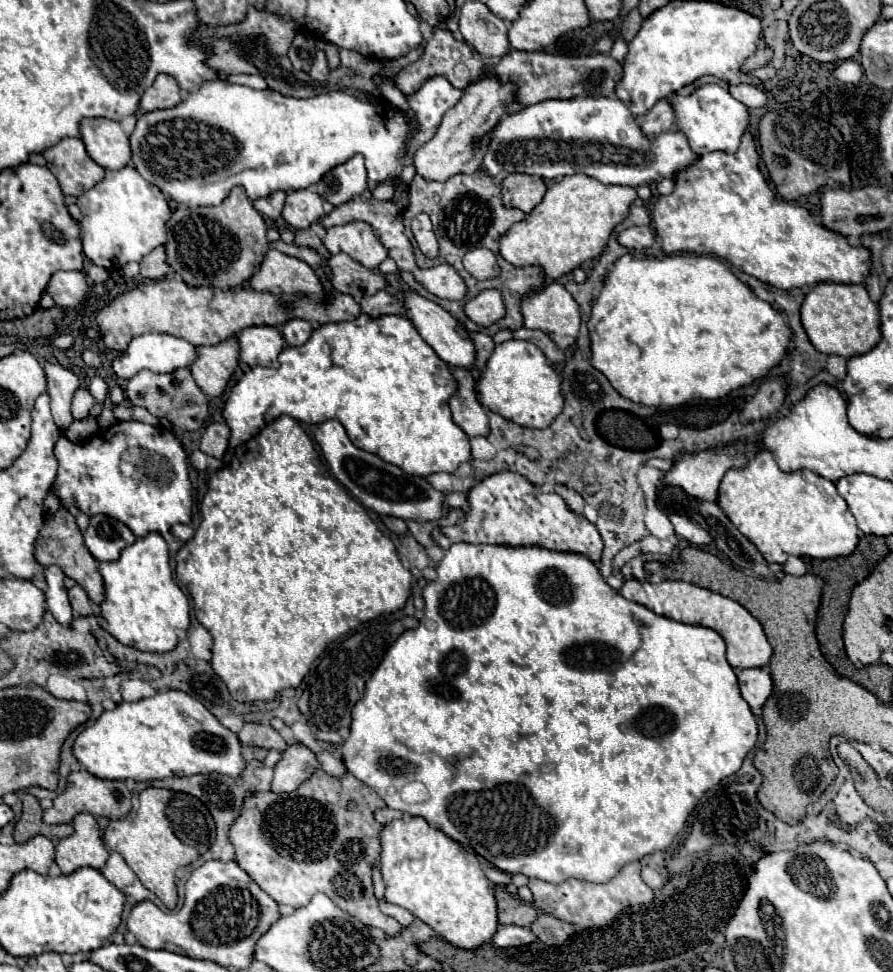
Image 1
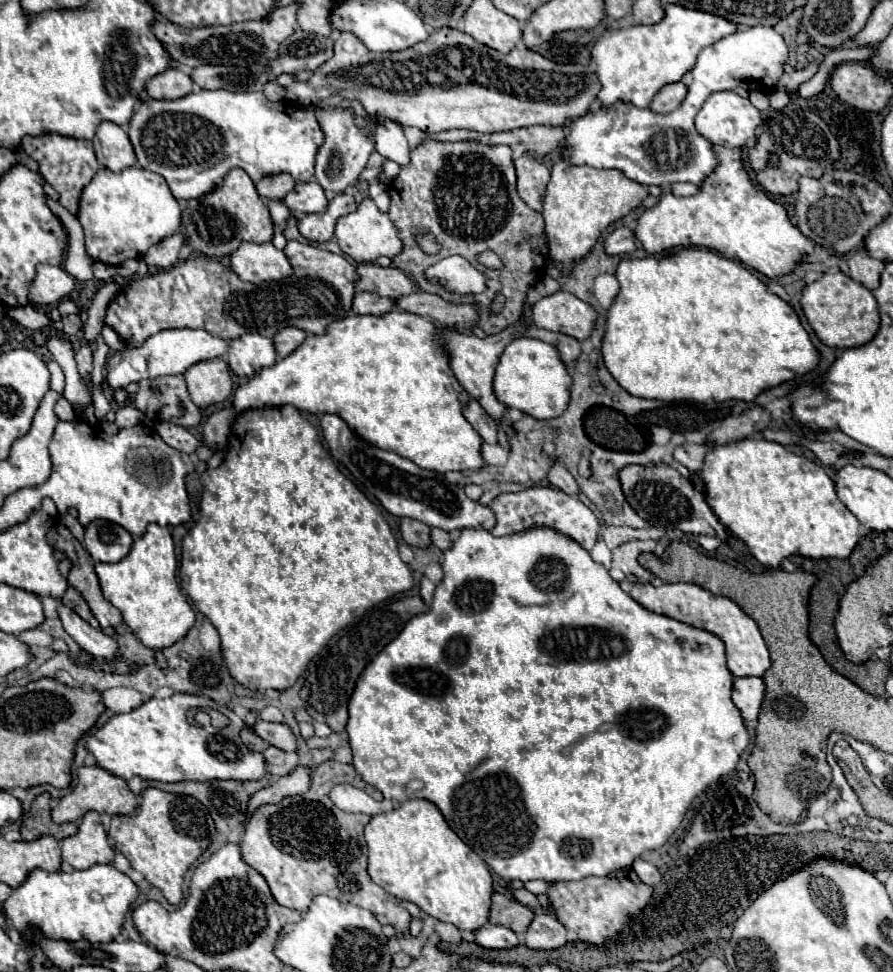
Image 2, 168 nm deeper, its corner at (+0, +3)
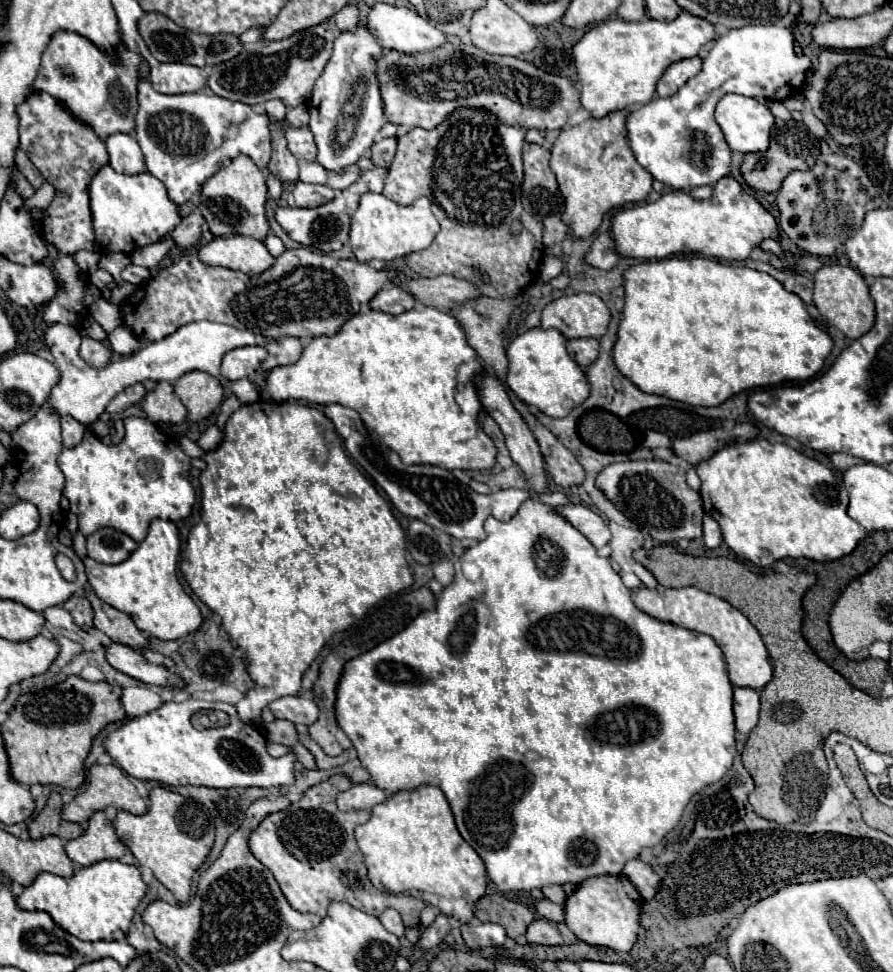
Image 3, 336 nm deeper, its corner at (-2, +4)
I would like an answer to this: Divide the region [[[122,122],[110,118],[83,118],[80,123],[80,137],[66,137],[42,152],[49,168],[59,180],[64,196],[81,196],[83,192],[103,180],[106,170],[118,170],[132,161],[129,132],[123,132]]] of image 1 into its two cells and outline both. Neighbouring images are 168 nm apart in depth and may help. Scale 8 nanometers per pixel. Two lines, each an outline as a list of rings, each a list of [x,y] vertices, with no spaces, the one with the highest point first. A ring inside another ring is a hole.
[[[83,118],[80,137],[89,157],[104,170],[118,170],[132,161],[129,132],[123,132],[122,122],[110,118]]]
[[[66,137],[42,152],[49,168],[59,180],[64,196],[81,196],[103,180],[106,171],[89,157],[81,137]]]

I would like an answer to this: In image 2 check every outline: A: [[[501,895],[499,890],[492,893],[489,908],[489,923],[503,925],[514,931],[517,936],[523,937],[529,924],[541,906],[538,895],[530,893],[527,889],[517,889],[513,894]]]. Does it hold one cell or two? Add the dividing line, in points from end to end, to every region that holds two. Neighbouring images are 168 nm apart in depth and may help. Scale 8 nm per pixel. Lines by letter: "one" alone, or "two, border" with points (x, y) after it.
A: two, border (513, 894), (522, 904), (536, 911)

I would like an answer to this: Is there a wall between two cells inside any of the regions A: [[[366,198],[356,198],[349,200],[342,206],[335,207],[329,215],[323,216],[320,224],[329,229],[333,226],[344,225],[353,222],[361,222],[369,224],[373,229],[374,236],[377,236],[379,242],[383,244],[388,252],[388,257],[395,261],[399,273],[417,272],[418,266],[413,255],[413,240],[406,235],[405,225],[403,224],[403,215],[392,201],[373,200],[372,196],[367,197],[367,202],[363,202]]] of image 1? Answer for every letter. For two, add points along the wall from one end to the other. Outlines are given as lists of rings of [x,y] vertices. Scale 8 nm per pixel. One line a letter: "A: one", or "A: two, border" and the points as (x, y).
A: one

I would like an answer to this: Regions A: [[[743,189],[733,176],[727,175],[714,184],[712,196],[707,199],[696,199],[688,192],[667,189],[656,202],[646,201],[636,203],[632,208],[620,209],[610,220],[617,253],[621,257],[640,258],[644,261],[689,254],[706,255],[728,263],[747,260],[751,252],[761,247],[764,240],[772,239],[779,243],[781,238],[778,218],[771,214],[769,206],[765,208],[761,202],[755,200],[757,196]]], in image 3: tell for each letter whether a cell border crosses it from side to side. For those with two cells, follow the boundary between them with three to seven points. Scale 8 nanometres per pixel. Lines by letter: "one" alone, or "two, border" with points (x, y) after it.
A: one

